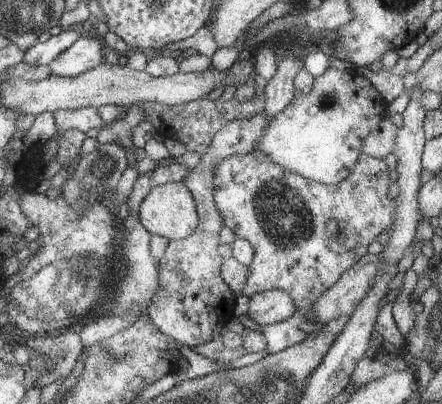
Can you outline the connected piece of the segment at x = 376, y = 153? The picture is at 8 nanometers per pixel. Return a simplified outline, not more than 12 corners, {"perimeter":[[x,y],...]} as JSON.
{"perimeter":[[383,118],[364,140],[362,154],[385,159],[397,149],[398,127]]}

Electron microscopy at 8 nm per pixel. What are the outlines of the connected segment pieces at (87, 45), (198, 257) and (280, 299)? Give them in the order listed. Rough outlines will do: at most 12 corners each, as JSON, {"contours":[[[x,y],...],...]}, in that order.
{"contours":[[[89,35],[49,65],[74,78],[105,62],[107,45]],[[263,112],[220,130],[183,182],[201,224],[160,259],[151,321],[194,349],[235,316],[215,171],[254,153]],[[282,289],[253,294],[247,315],[261,326],[295,320]]]}

